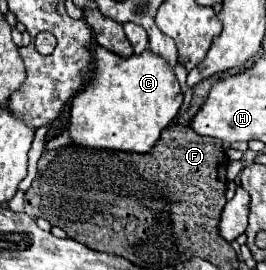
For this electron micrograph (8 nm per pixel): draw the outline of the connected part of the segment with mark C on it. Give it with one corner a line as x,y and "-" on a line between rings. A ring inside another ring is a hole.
95,46
93,52
95,58
93,58
91,82
71,102
71,124
69,124
71,140
79,146
95,146
95,148
107,148
117,152
137,152
137,154
149,152
159,140
163,128
167,128
173,122
183,102
183,92
173,70
167,66
165,60
151,54
151,50
139,56
133,54
131,58
121,58
101,46

